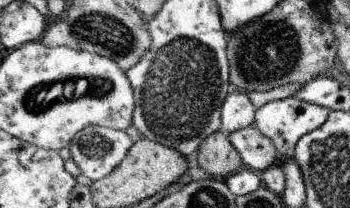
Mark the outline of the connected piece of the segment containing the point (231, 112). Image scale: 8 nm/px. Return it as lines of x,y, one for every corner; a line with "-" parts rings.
239,88
232,91
224,104
222,127
226,133
238,131
244,127
253,125
257,108
252,104
248,93
242,93

